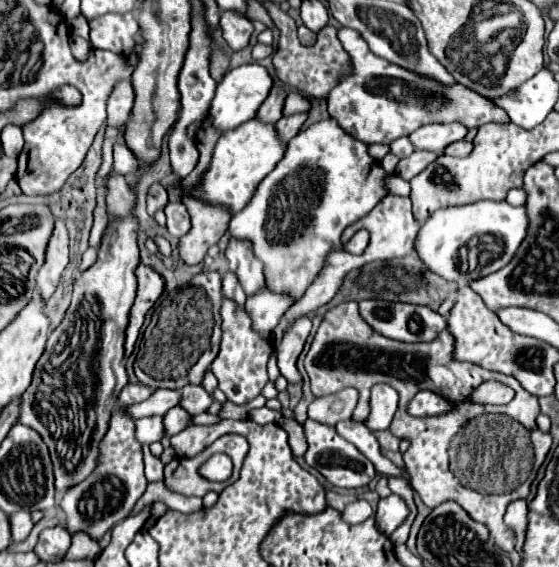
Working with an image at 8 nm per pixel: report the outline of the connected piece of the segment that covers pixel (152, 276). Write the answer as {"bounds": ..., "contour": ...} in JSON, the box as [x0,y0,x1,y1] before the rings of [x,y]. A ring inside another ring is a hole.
{"bounds":[126,265,166,357],"contour":[[[140,265],[136,269],[136,277],[138,277],[138,295],[136,295],[132,313],[130,313],[128,329],[126,329],[126,357],[134,349],[134,343],[138,339],[138,333],[140,333],[140,327],[144,323],[146,313],[158,301],[158,297],[164,291],[164,285],[166,285],[164,277],[156,269],[152,269],[148,265]]]}

